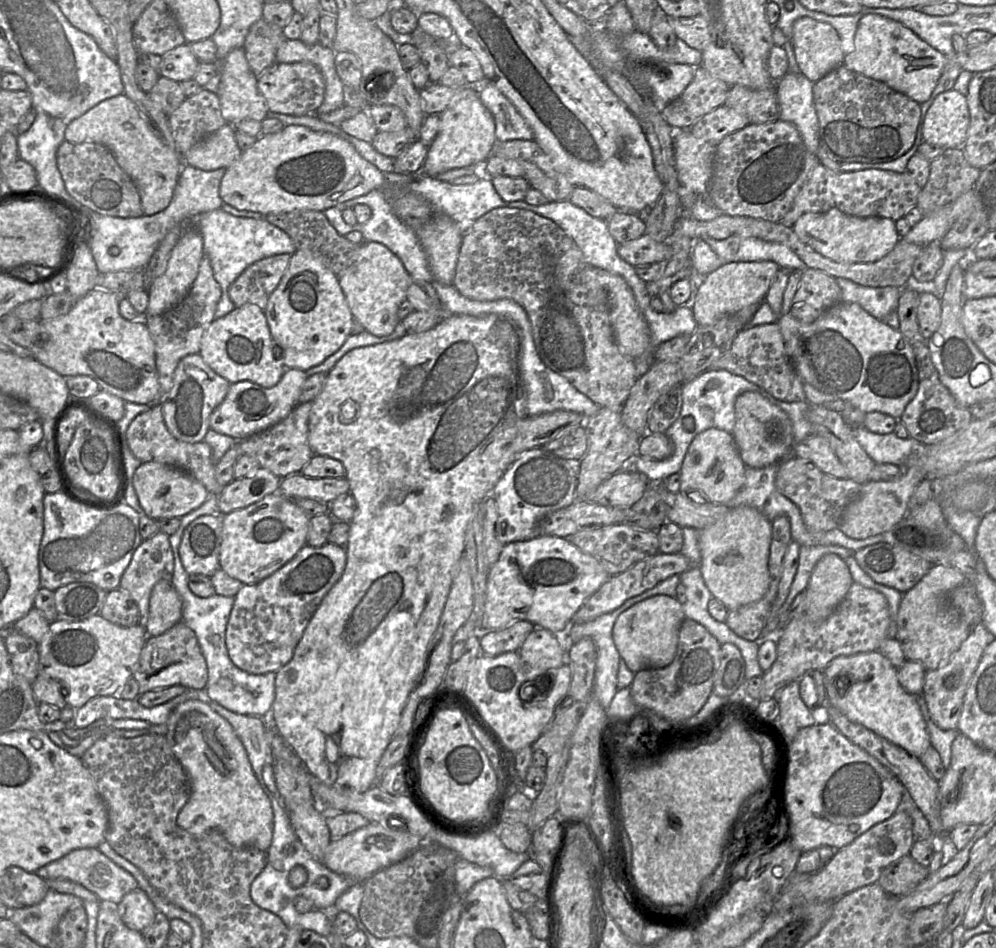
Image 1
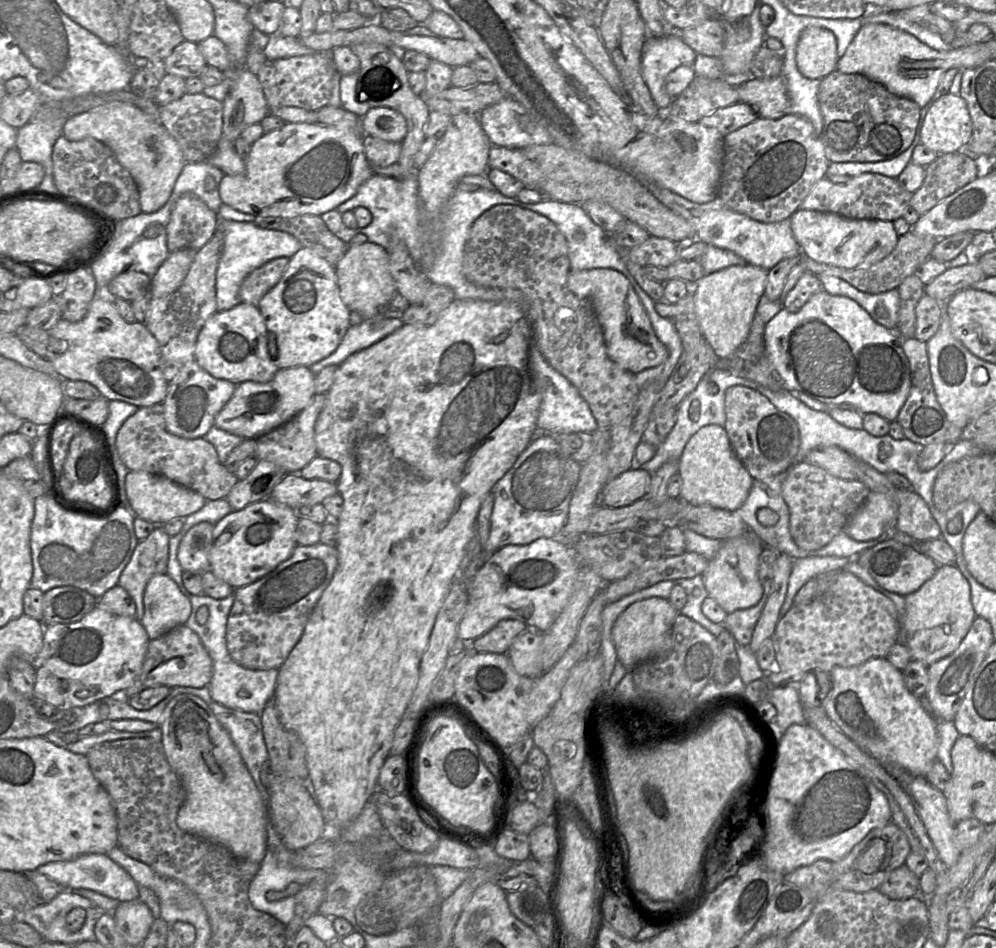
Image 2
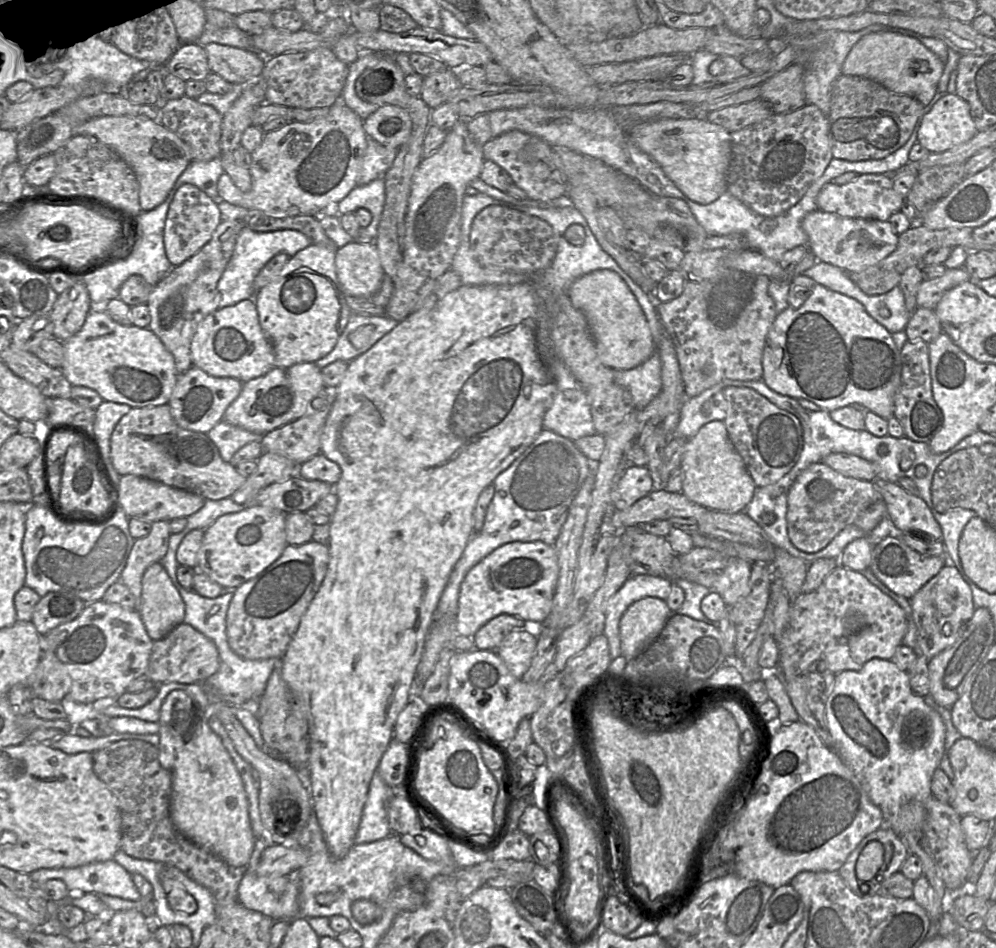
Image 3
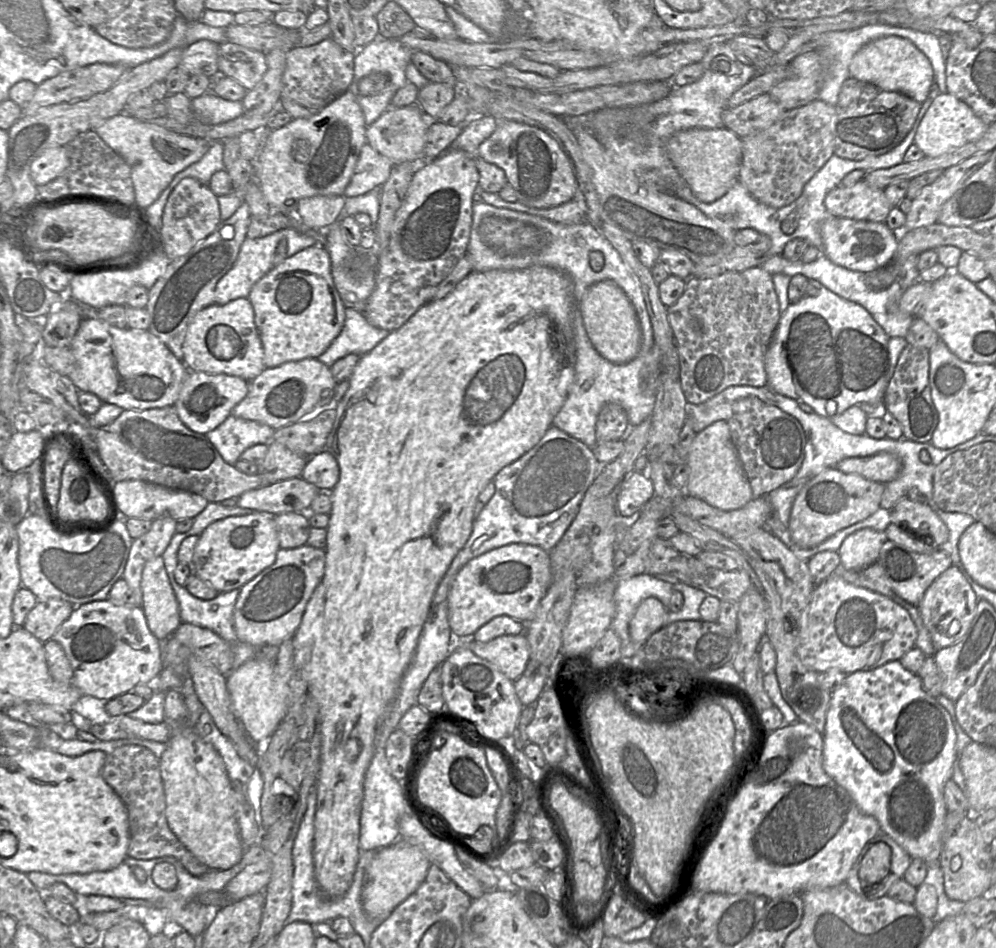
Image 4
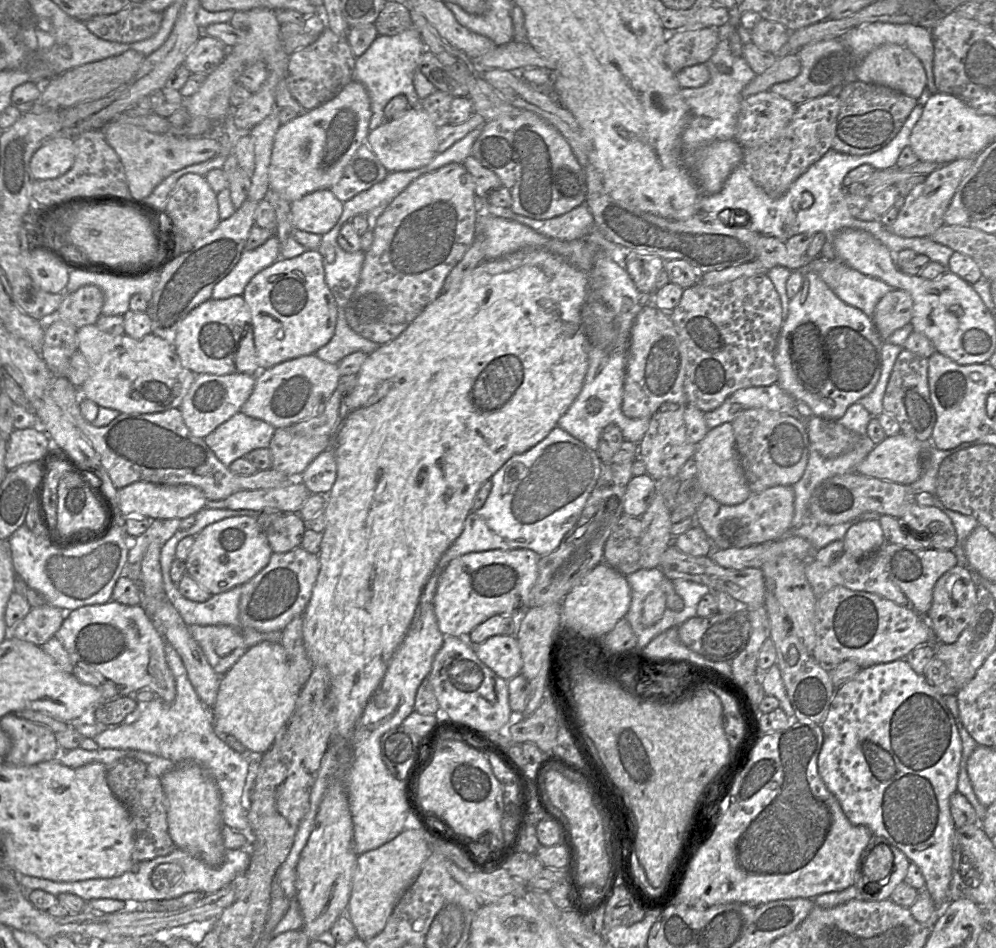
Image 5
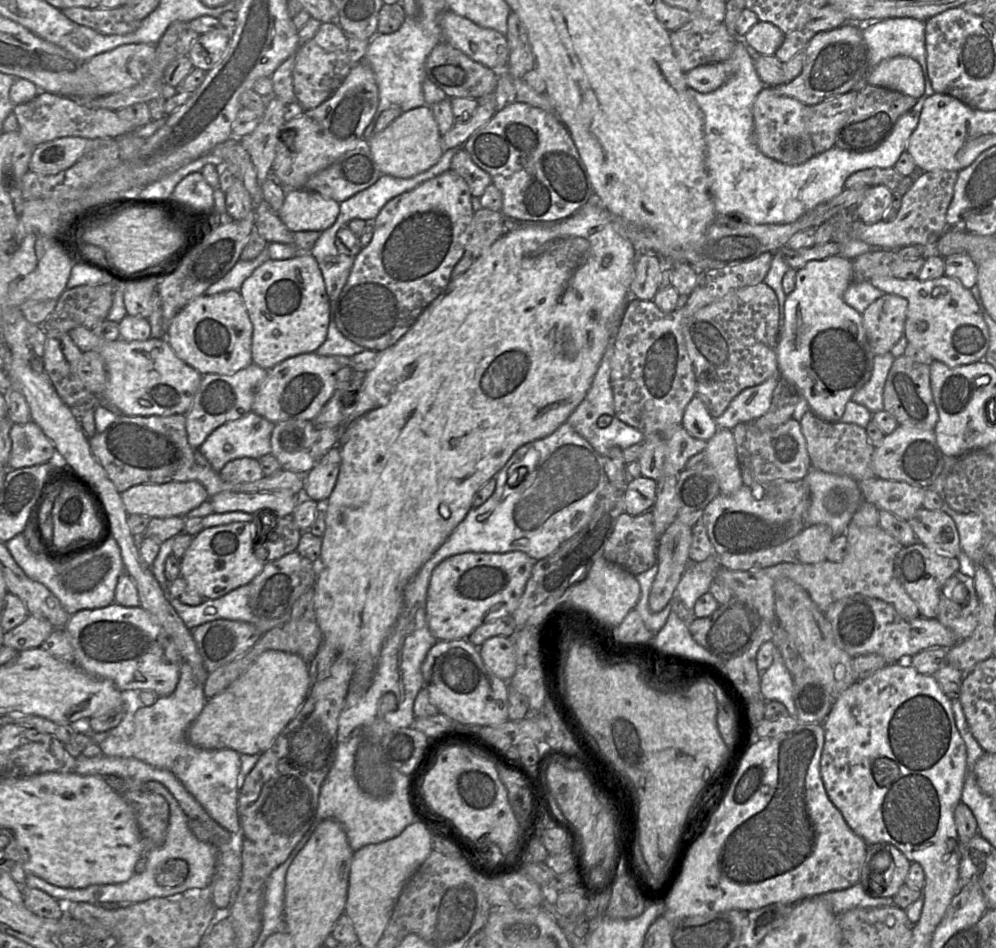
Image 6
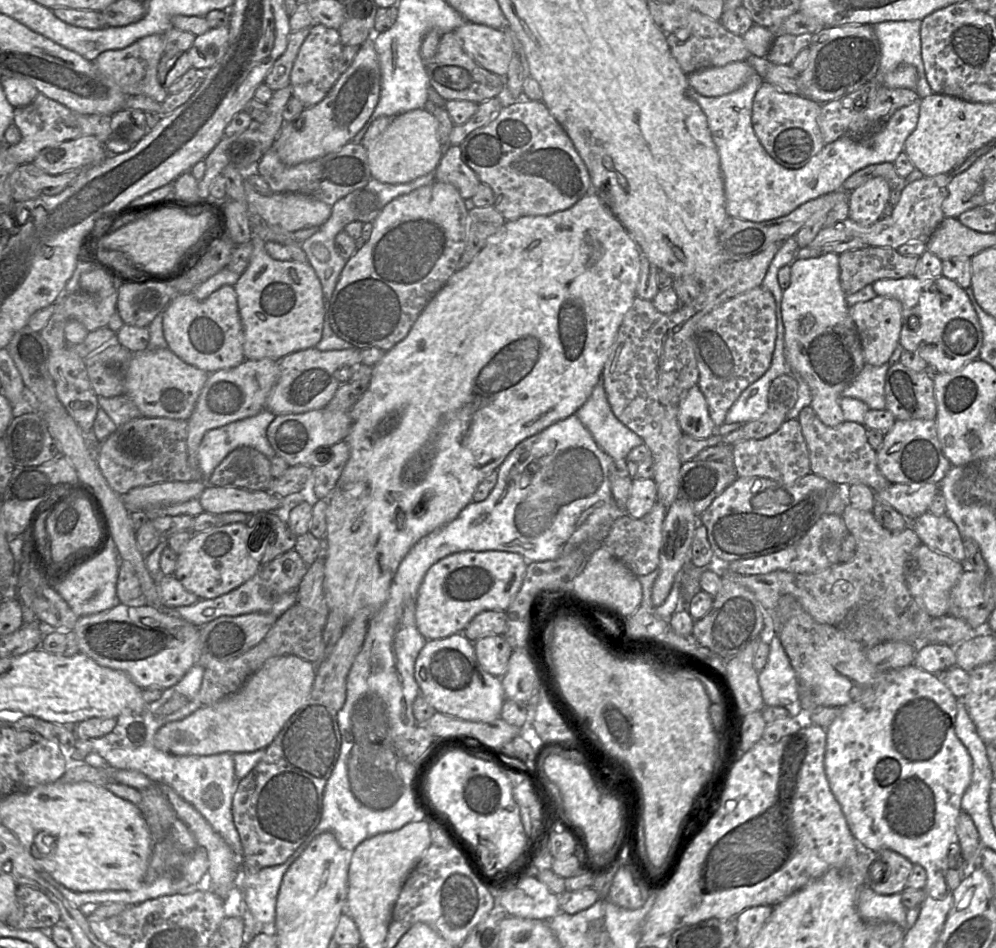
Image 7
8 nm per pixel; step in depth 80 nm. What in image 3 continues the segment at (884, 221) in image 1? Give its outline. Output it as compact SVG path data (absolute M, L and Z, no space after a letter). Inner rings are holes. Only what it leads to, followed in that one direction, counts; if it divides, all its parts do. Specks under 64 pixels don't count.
M821 210L807 214L802 229L808 236L808 249L817 261L836 266L847 273L859 272L888 257L898 245L898 236L889 221L846 218Z

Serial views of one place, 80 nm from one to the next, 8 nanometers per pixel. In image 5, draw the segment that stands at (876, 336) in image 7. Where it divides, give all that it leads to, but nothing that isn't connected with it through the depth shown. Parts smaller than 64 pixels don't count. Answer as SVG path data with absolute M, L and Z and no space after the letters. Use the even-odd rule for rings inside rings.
M893 290L878 302L872 321L880 337L887 341L896 330L910 323L912 314L911 295L903 290Z

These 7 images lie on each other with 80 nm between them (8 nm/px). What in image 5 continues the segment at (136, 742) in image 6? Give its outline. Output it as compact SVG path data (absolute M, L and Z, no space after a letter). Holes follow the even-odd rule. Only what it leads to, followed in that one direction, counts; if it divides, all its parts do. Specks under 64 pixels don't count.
M165 642L164 651L175 680L175 701L168 704L155 696L145 705L135 722L129 725L121 723L114 729L107 729L96 735L94 740L101 749L132 749L166 758L175 765L198 764L218 787L224 825L241 830L244 836L248 835L249 822L242 796L249 770L249 759L247 755L237 752L216 735L212 710L197 695L181 657L168 642Z

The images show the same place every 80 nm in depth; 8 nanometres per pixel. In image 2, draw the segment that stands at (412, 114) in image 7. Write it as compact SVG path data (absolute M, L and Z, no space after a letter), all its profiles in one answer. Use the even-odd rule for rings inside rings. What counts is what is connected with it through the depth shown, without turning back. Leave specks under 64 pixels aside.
M372 107L361 118L364 135L377 137L389 142L402 142L407 133L405 117L389 107Z

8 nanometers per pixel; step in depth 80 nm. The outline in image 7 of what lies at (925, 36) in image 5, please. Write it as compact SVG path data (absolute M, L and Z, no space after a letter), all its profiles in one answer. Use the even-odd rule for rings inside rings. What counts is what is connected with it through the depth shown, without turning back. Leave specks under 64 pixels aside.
M890 20L874 25L882 50L877 79L875 80L878 80L881 83L884 75L895 70L901 64L912 65L916 68L918 77L914 90L920 98L926 98L932 95L933 91L928 84L921 56L921 22L922 20Z

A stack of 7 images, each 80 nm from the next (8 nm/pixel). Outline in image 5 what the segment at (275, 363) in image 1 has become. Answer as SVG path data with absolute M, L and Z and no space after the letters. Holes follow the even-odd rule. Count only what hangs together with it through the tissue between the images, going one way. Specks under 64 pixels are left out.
M242 296L209 299L195 307L178 327L174 349L183 366L195 375L259 373L251 312Z

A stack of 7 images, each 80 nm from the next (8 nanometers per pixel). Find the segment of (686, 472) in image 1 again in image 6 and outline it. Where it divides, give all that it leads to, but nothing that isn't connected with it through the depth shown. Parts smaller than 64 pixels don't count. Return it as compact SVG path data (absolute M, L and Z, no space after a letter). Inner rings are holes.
M719 429L707 441L704 452L718 476L720 494L731 494L743 486L732 429Z

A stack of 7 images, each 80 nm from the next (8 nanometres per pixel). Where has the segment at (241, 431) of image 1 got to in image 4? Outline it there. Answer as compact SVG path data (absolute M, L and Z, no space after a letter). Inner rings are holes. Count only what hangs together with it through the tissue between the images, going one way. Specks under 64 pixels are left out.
M315 358L286 362L277 367L266 368L259 376L250 381L247 395L233 408L231 415L260 422L277 430L312 416L318 411L318 403L321 400L327 396L332 398L336 384L337 382L331 373L330 367Z

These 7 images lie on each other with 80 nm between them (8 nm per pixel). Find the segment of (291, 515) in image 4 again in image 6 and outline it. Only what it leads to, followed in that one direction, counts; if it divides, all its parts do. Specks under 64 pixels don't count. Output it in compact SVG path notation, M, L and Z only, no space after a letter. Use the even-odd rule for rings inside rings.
M266 513L260 518L263 539L254 539L254 546L264 547L266 560L274 561L297 550L302 531L293 523L291 517Z

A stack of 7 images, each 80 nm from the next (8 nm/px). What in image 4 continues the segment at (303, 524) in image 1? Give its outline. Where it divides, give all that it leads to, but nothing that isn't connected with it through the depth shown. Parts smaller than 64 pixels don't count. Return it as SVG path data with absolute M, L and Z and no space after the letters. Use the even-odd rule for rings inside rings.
M257 512L230 516L211 523L200 535L190 567L193 575L219 593L240 589L276 560L280 549L275 515Z

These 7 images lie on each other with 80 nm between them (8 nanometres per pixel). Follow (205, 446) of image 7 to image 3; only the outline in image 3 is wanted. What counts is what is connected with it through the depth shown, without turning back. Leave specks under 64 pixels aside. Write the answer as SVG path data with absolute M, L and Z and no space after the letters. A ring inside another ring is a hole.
M225 420L218 422L207 432L207 435L216 445L225 462L230 462L233 455L246 444L254 441L260 442L263 436L232 425Z

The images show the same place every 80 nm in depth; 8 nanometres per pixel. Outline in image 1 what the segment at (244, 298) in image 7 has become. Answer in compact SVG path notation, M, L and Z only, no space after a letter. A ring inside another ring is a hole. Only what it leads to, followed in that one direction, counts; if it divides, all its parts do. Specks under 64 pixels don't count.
M296 250L290 257L288 267L282 276L277 288L270 295L267 306L264 310L264 315L267 320L267 324L270 330L270 334L273 340L273 347L279 346L276 357L277 360L282 360L282 365L286 368L298 369L306 371L314 366L321 364L324 360L334 354L346 341L347 337L351 335L351 327L353 321L353 315L348 307L345 296L338 282L338 276L329 270L321 261L313 257L308 251Z

